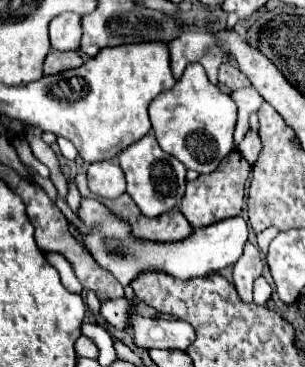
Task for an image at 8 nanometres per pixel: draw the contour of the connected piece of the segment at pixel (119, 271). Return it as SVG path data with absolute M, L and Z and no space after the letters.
M81 199L77 217L79 217L79 221L83 221L89 227L89 234L79 233L78 240L81 245L93 255L93 259L103 269L111 271L113 277L121 285L129 285L141 273L147 273L147 271L167 273L167 275L183 279L183 281L193 279L193 277L205 277L213 271L233 265L241 257L243 245L247 241L247 223L243 217L233 217L233 219L217 221L217 223L201 227L201 229L193 229L193 233L189 237L185 237L181 241L169 241L169 243L147 241L147 239L135 237L131 233L129 223L125 219L115 217L97 199Z

